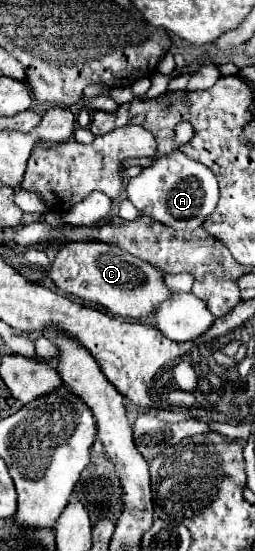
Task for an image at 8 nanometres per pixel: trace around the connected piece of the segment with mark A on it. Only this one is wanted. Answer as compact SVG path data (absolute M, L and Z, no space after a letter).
M176 149L154 159L150 167L144 167L140 175L132 177L128 181L126 195L142 215L148 215L172 229L196 229L216 209L218 183L206 165L186 157Z

